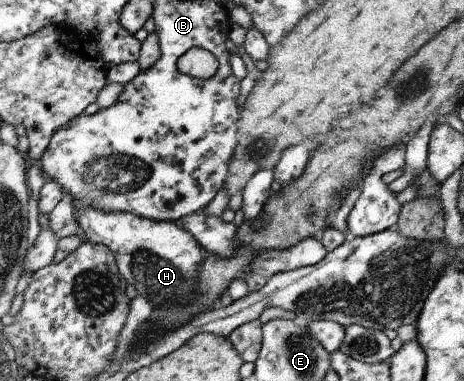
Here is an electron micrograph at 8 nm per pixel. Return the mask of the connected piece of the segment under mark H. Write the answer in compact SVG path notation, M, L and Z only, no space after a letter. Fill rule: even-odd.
M86 208L83 213L74 209L72 213L76 223L84 232L85 241L102 244L110 250L115 259L117 272L125 284L134 287L137 295L144 297L150 303L153 312L164 308L167 304L184 306L199 291L198 266L208 254L184 228L176 227L174 222L149 220L128 212L103 212L96 208Z

